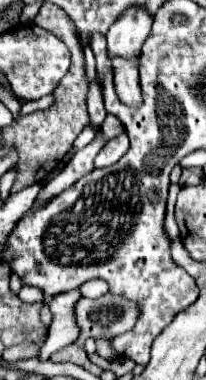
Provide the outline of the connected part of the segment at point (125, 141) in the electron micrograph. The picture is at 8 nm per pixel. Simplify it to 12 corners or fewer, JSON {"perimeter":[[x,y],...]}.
{"perimeter":[[127,134],[109,140],[95,158],[95,168],[107,168],[127,152]]}

